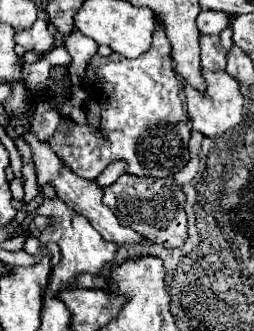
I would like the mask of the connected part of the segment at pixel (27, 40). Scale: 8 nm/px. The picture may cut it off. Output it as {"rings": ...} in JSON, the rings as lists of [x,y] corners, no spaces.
{"rings":[[[36,20],[30,30],[16,32],[16,44],[20,44],[26,50],[36,50],[44,54],[48,50],[48,28],[44,20]]]}

